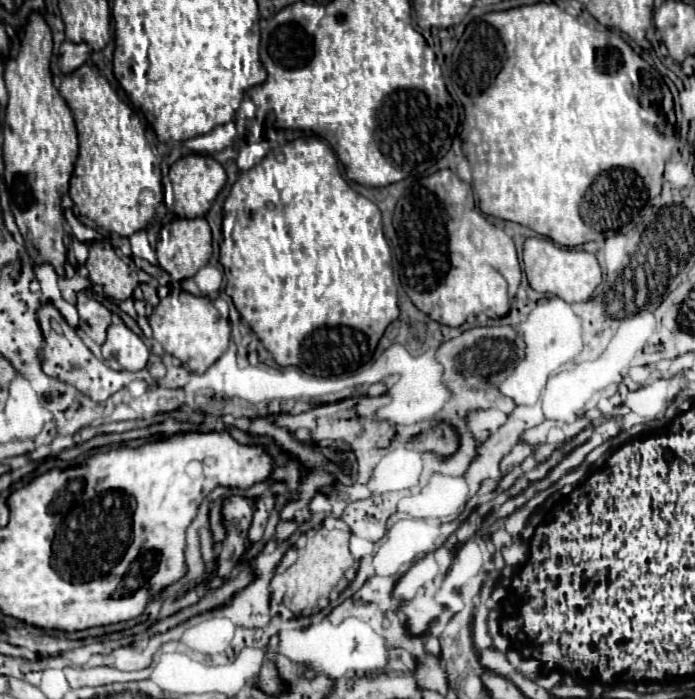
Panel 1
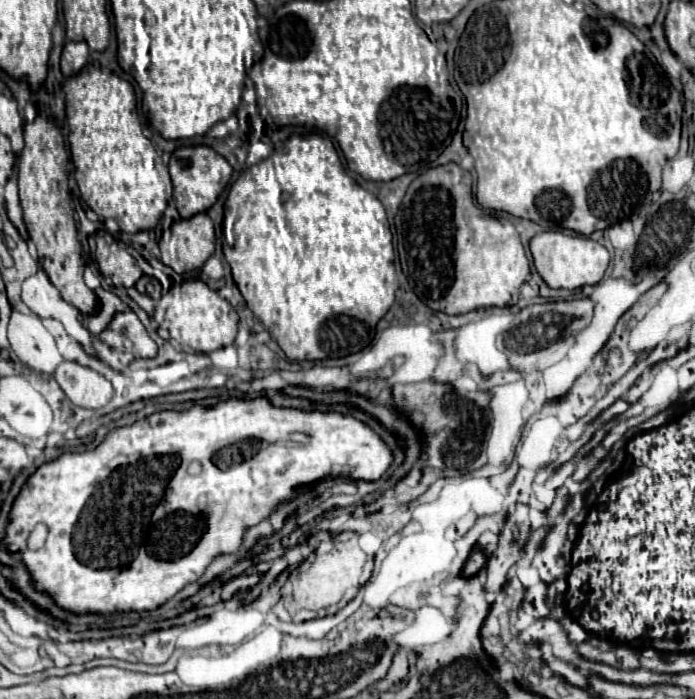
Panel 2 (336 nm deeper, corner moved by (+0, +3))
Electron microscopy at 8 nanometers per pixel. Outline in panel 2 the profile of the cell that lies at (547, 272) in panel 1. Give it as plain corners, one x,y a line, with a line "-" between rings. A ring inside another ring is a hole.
550,230
534,236
530,242
530,252
534,256
538,274
550,288
574,290
586,284
598,284
610,262
610,254
600,242
594,242
588,236
564,234
558,230

